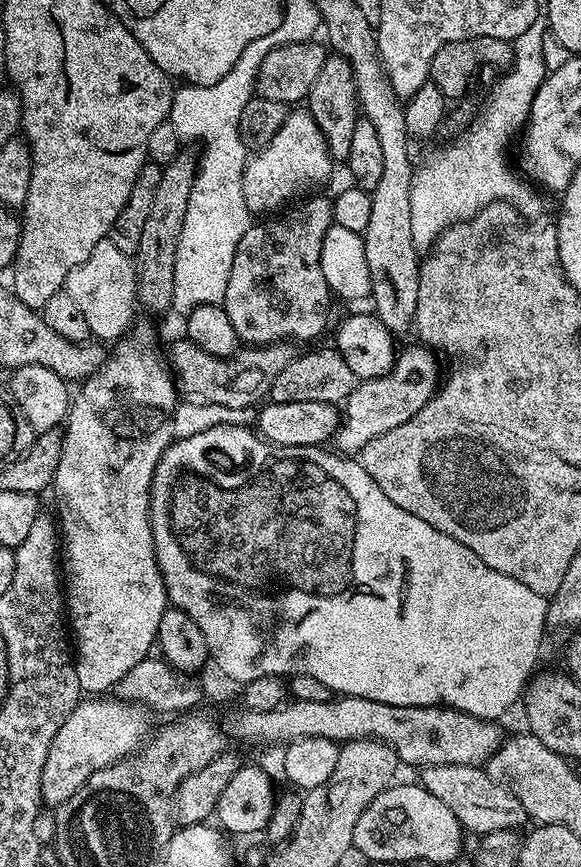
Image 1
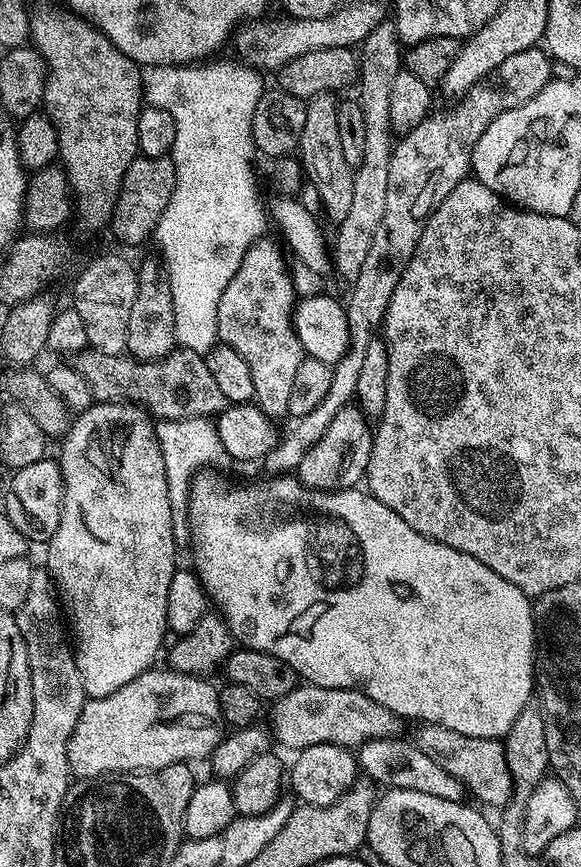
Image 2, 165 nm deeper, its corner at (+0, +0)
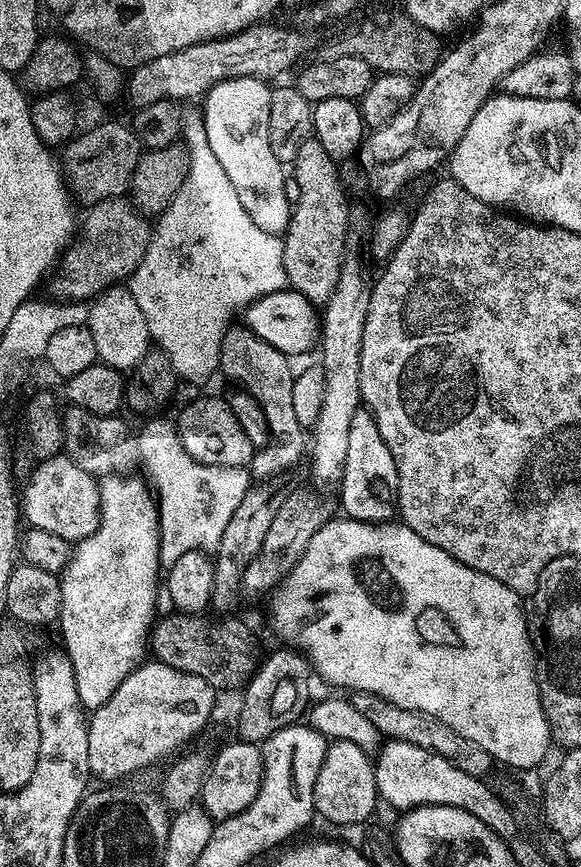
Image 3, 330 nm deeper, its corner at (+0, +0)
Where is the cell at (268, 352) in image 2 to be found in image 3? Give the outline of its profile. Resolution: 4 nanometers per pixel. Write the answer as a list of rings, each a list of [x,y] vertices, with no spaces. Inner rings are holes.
[[[246,326],[236,327],[229,327],[220,342],[219,371],[225,372],[230,379],[237,380],[240,383],[237,385],[249,392],[262,414],[266,414],[268,435],[272,439],[267,449],[268,460],[274,467],[280,468],[283,464],[290,463],[292,455],[306,444],[306,432],[301,428],[298,418],[294,418],[294,405],[290,395],[294,368],[288,365],[291,364],[289,357],[270,346],[270,342],[262,342],[262,338],[255,336]]]

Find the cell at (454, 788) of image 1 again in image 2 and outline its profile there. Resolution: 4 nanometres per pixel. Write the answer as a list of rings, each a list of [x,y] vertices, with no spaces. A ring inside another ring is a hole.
[[[374,738],[367,740],[358,749],[358,768],[369,781],[384,784],[385,789],[418,790],[418,794],[434,794],[434,798],[463,801],[466,787],[458,777],[450,774],[430,754],[422,754],[411,739]]]

